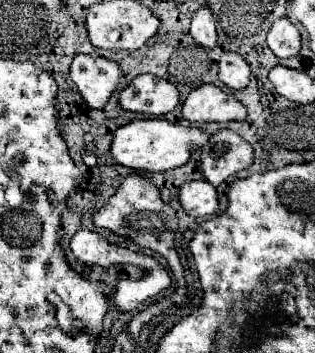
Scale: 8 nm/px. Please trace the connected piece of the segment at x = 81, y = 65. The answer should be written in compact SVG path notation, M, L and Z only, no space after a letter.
M79 54L71 62L69 78L75 82L81 98L89 108L103 108L119 84L121 70L117 62Z

